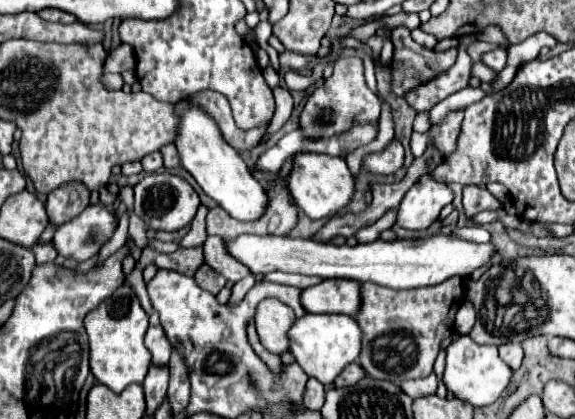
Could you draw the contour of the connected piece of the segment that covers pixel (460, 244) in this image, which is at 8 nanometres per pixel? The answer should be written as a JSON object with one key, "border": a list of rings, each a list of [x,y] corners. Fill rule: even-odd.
{"border":[[[242,234],[232,242],[226,242],[228,252],[246,264],[252,274],[268,274],[274,270],[280,272],[298,272],[308,276],[322,278],[350,278],[358,282],[374,282],[388,288],[418,288],[418,286],[434,286],[452,276],[466,278],[474,270],[486,266],[496,254],[496,246],[492,242],[476,244],[452,234],[434,234],[428,238],[396,238],[386,242],[382,238],[356,244],[356,246],[334,246],[328,242],[286,238],[286,236],[254,236]]]}

